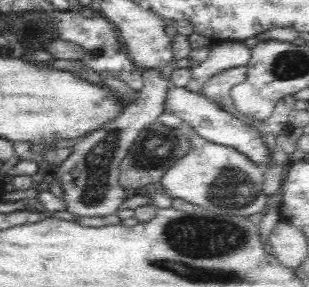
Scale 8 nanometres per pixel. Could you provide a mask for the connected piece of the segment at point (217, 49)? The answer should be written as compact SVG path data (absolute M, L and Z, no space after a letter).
M212 42L205 61L189 68L190 79L186 88L189 91L201 91L205 81L219 71L246 66L252 56L252 49L243 42Z

